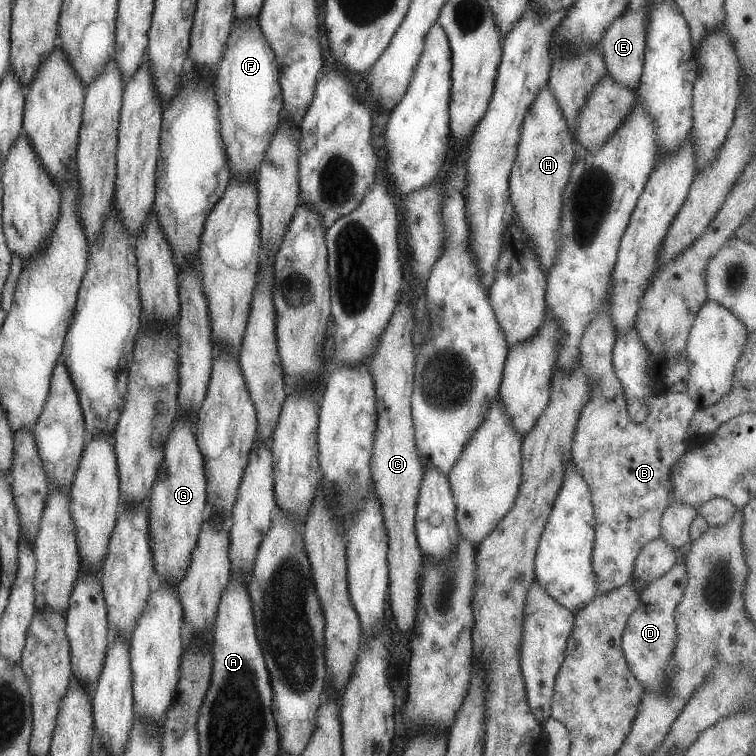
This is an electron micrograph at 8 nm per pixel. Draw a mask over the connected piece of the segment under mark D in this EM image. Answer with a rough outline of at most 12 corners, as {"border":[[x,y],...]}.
{"border":[[683,560],[649,581],[621,650],[645,691],[663,691]]}

